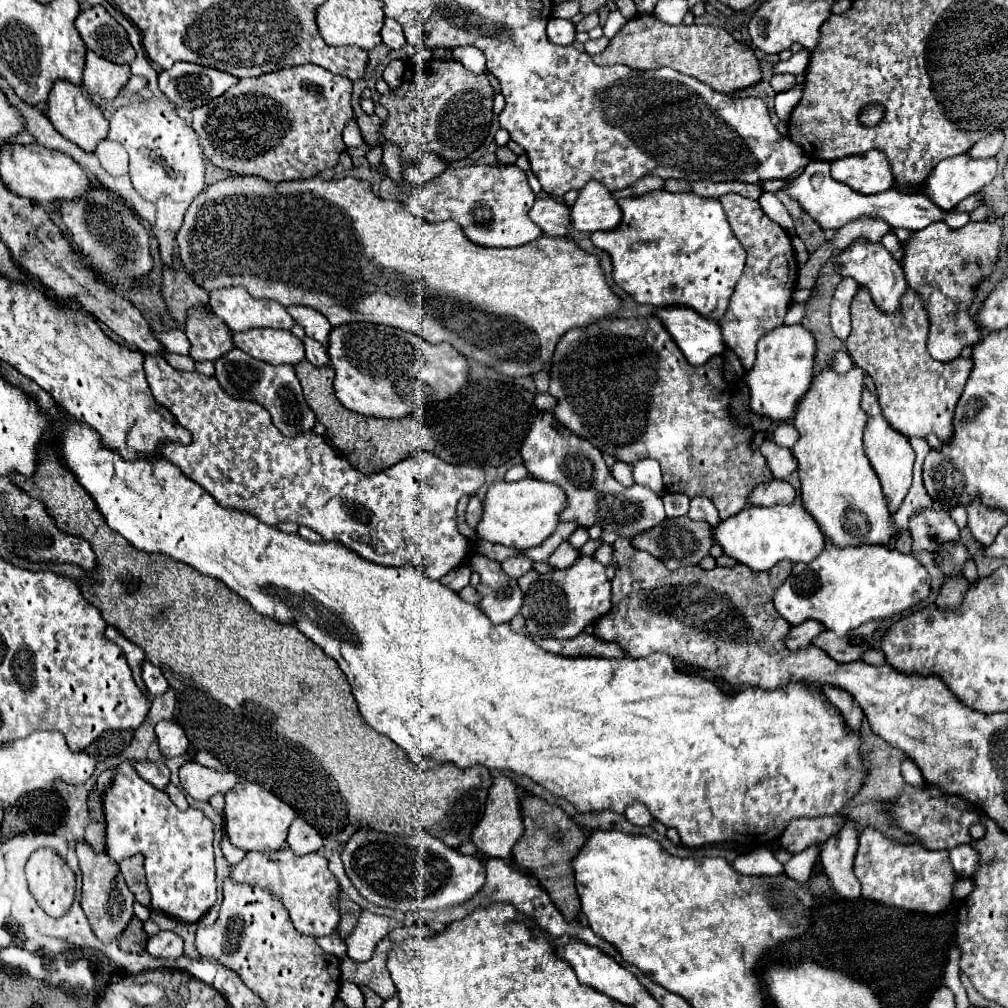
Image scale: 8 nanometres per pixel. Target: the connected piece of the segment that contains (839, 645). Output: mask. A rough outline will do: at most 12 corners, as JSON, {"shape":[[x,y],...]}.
{"shape":[[880,621],[844,637],[824,629],[812,645],[838,663],[856,661],[872,649]]}

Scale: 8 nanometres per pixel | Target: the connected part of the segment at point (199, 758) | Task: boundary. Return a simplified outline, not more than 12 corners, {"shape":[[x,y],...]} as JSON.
{"shape":[[196,753],[192,761],[212,767],[224,769],[224,765],[218,763],[218,759],[210,753]]}

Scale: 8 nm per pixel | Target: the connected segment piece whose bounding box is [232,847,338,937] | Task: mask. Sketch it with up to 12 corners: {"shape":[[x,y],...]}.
{"shape":[[248,851],[236,883],[280,895],[294,927],[336,931],[338,881],[320,853]]}

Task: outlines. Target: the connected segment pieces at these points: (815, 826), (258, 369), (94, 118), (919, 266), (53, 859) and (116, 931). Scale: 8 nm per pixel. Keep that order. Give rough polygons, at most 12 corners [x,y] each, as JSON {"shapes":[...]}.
{"shapes":[[[844,817],[794,819],[780,847],[802,853],[822,847],[846,823]],[[232,349],[216,359],[228,395],[260,403],[282,435],[316,423],[292,365]],[[56,81],[46,117],[86,153],[108,121],[82,87]],[[932,223],[902,243],[906,283],[930,315],[928,353],[980,341],[974,291],[1002,225]],[[56,851],[26,863],[30,893],[50,917],[74,903],[76,877]],[[78,843],[82,911],[112,943],[134,915],[116,861]]]}

